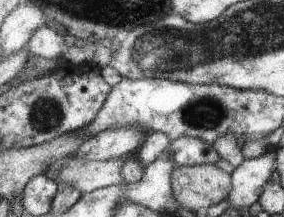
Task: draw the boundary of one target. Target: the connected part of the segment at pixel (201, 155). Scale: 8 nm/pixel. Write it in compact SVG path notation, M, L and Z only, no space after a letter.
M184 135L168 144L165 152L180 165L219 164L224 155L207 140Z

